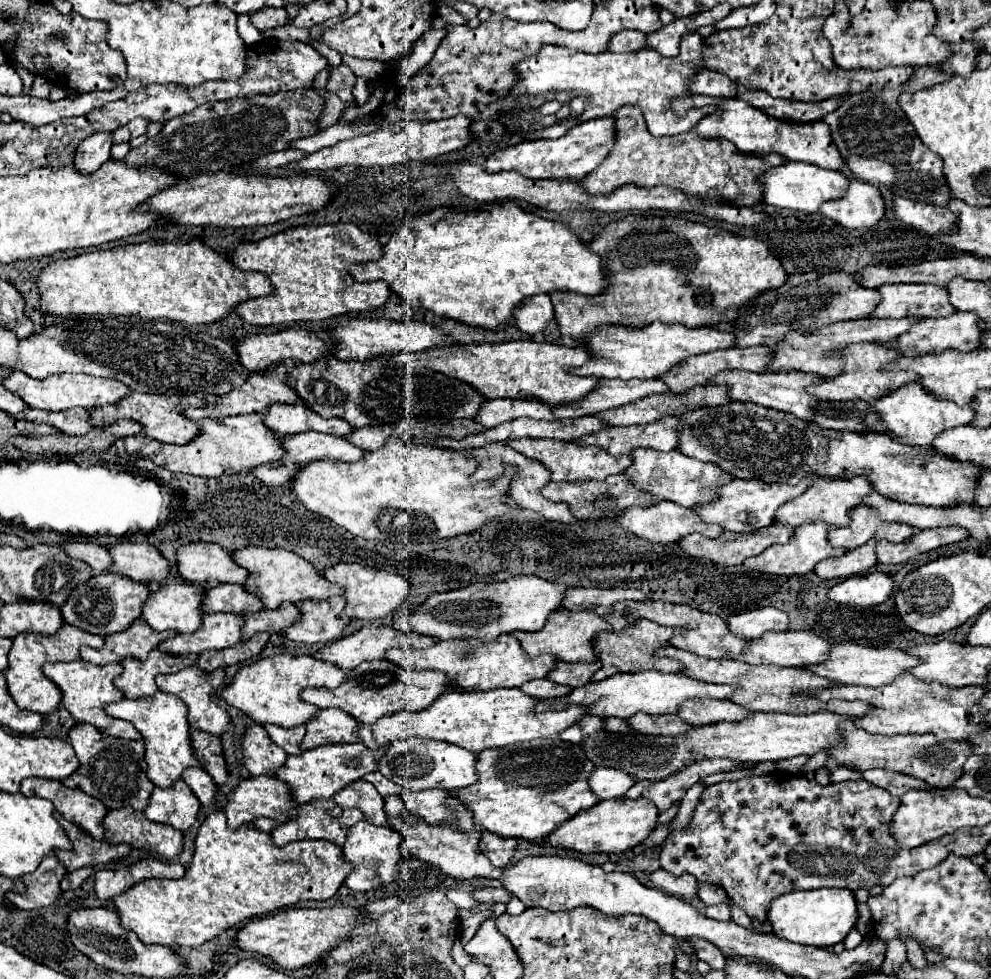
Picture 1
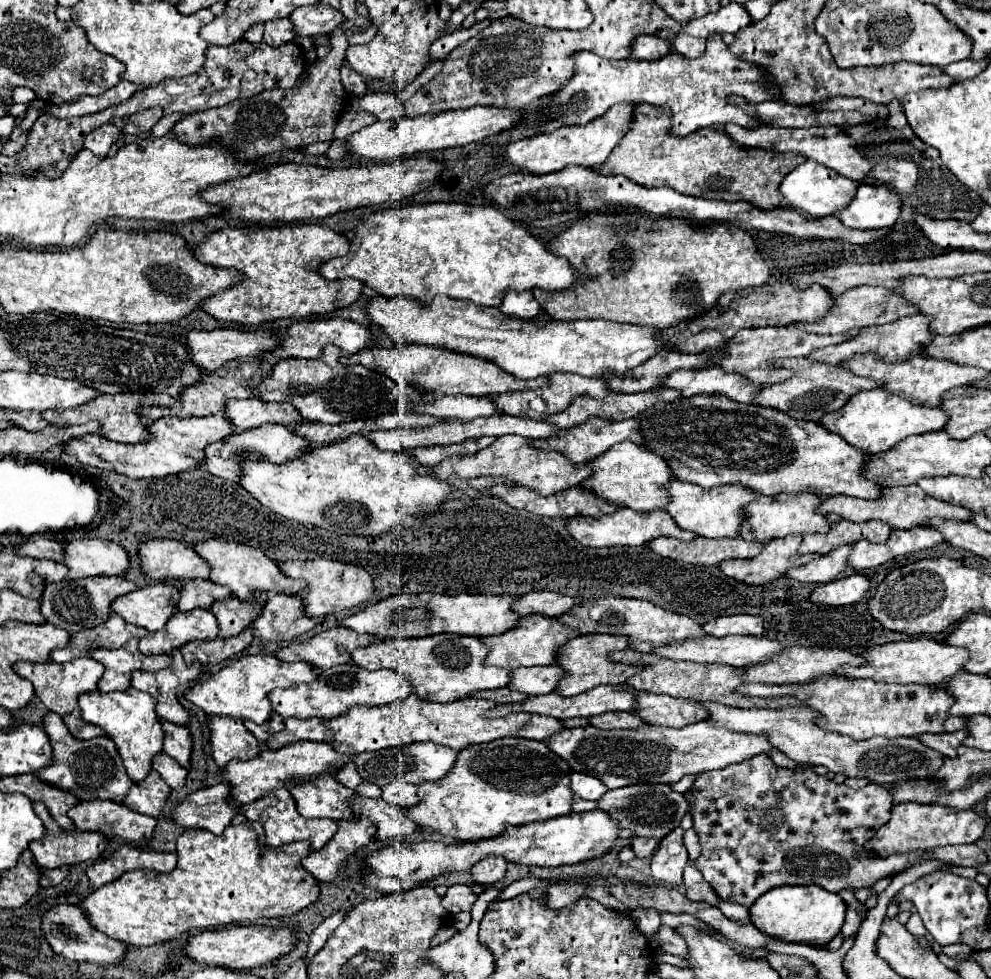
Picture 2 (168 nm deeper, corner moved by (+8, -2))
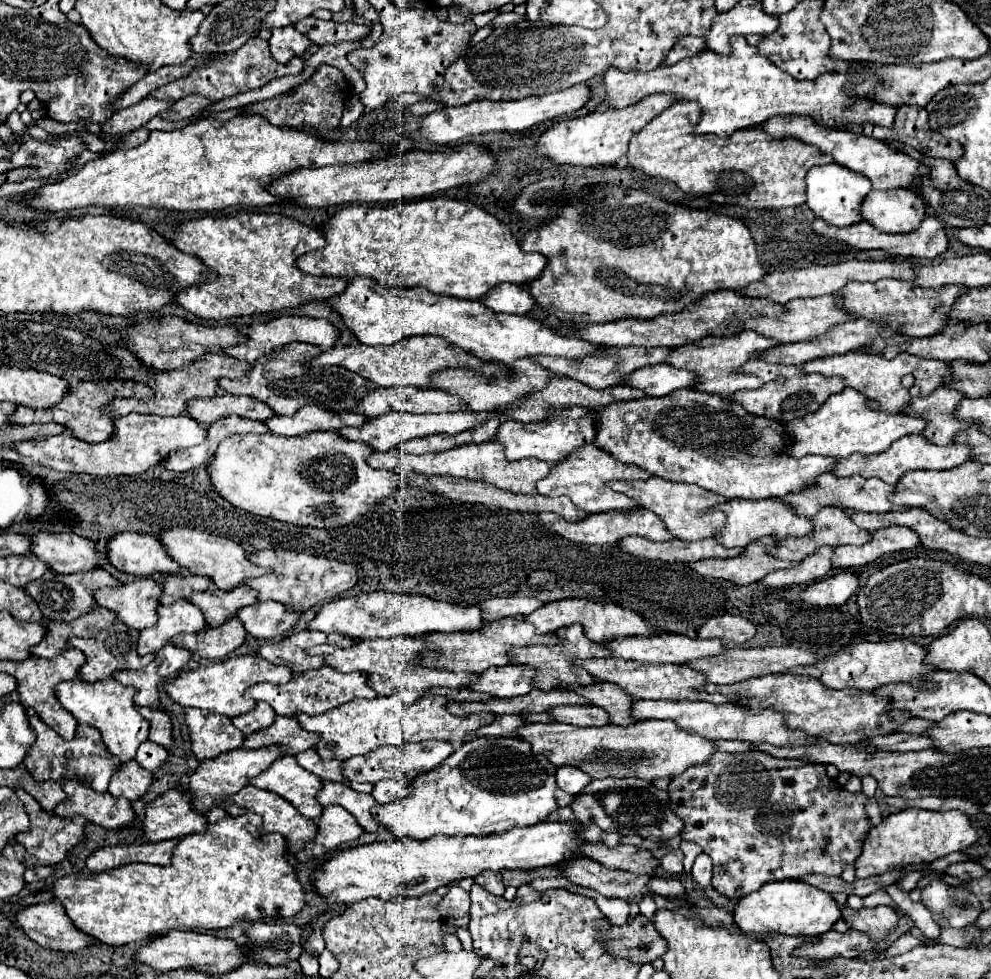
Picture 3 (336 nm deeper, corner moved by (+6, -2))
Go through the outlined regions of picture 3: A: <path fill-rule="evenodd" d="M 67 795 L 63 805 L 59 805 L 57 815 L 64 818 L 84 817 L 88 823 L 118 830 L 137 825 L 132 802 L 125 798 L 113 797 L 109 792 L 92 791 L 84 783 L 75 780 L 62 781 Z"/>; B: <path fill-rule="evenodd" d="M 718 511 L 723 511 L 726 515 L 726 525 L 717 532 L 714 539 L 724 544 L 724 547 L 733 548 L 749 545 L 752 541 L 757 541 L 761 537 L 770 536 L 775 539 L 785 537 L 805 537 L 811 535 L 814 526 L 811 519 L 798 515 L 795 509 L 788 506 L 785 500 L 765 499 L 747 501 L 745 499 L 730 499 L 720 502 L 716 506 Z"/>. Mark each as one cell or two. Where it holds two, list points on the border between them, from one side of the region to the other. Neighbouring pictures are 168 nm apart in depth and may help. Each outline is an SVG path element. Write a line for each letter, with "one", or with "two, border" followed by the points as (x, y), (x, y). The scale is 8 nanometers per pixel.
A: one
B: one

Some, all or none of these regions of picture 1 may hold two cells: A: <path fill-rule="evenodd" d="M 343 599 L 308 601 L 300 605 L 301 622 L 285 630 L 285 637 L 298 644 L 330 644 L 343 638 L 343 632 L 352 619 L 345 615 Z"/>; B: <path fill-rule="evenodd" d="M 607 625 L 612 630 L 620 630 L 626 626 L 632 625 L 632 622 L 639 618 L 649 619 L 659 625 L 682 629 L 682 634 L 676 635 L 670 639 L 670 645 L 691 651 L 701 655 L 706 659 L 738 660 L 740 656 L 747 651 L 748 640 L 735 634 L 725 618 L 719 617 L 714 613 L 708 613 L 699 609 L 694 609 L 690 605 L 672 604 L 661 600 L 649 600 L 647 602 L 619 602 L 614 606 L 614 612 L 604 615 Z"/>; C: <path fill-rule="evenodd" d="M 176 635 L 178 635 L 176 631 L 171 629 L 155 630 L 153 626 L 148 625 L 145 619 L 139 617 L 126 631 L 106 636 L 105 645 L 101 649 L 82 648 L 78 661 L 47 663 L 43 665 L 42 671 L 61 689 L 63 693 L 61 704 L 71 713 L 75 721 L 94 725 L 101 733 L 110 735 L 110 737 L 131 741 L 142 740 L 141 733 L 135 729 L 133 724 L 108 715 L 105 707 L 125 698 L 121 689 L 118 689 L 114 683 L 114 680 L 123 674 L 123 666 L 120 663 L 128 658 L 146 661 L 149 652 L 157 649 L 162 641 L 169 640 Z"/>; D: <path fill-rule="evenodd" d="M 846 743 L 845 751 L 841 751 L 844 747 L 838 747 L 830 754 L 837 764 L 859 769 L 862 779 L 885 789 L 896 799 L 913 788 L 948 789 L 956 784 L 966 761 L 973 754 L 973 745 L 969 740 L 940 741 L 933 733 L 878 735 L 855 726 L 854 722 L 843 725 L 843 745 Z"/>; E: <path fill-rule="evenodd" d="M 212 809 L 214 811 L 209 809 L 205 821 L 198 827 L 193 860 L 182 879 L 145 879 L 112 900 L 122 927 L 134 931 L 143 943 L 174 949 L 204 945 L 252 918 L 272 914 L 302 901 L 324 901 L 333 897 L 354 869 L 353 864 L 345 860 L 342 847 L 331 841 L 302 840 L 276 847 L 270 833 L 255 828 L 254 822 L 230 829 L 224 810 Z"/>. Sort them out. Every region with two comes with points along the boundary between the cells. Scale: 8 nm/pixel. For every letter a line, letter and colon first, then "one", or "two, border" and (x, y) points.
A: one
B: one
C: two, border (80, 659), (95, 664), (119, 663)
D: two, border (862, 772), (870, 768), (888, 768), (914, 776), (931, 786)
E: one

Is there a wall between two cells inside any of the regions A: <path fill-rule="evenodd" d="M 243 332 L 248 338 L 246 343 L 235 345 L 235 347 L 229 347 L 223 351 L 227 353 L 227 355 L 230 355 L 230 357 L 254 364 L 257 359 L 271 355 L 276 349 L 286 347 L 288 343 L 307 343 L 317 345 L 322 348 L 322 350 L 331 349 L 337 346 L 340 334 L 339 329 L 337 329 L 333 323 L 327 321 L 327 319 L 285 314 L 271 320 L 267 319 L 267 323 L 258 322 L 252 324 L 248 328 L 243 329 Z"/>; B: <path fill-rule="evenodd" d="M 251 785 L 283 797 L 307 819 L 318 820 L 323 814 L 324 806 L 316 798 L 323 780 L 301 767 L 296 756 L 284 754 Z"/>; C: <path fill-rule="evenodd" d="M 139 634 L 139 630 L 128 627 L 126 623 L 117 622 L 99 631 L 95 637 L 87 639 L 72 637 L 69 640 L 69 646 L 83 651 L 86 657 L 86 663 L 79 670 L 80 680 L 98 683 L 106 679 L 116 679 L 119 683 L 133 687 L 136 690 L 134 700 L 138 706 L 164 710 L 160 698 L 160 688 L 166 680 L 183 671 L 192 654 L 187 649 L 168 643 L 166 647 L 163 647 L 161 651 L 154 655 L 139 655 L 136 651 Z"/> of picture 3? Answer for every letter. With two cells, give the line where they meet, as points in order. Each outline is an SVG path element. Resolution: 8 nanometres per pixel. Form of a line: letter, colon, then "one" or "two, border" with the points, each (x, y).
A: one
B: one
C: two, border (153, 655), (152, 659), (141, 668), (117, 670), (112, 675), (113, 677)

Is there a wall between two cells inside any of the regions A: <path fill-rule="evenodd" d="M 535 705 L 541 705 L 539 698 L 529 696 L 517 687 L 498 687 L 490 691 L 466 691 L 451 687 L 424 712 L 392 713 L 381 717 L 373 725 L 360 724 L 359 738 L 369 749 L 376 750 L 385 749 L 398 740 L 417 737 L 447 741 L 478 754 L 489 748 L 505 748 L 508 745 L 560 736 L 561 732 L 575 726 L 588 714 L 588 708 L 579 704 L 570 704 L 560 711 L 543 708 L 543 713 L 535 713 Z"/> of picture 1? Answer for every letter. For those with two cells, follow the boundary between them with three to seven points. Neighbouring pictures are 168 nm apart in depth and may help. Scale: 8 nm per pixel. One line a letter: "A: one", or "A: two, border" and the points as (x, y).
A: one

